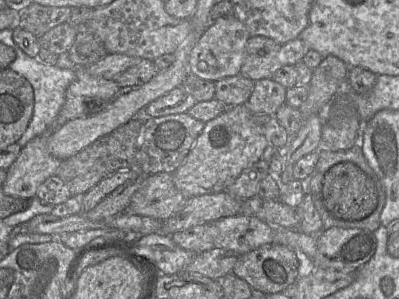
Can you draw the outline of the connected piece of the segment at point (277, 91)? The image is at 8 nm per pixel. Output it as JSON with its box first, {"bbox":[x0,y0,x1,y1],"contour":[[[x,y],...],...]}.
{"bbox":[246,79,286,116],"contour":[[[271,79],[254,82],[254,89],[246,105],[252,114],[275,116],[278,108],[285,103],[286,88]]]}

